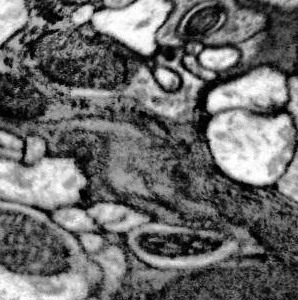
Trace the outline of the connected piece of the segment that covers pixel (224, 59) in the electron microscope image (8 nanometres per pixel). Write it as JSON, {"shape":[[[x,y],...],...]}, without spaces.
{"shape":[[[206,47],[198,55],[198,63],[204,69],[212,69],[216,73],[226,73],[236,67],[240,61],[240,51],[236,47]]]}

